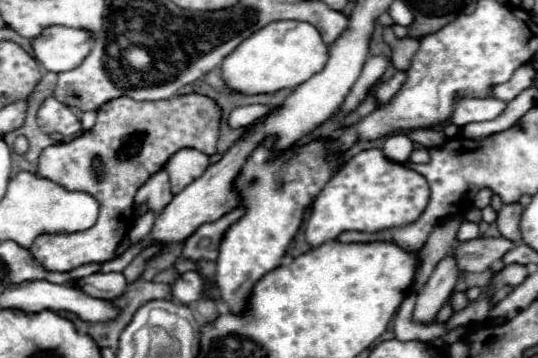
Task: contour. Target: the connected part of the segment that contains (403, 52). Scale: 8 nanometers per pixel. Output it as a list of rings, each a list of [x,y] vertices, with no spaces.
[[[389,26],[383,30],[383,40],[389,44],[389,48],[393,52],[393,66],[397,70],[405,70],[405,66],[409,66],[413,54],[417,52],[417,46],[419,46],[417,40],[415,38],[399,40],[399,38],[395,38],[395,34]]]

